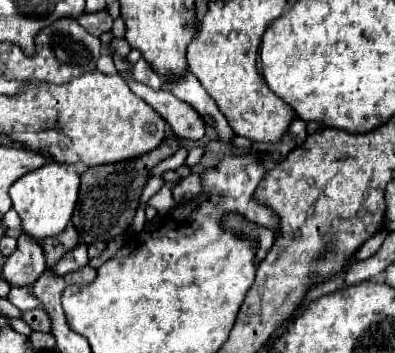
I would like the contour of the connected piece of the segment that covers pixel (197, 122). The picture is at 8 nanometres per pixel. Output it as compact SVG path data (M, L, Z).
M129 81L131 91L141 97L147 105L151 105L173 129L173 133L179 139L187 139L187 141L199 141L205 137L205 123L199 117L197 111L193 111L193 107L189 107L189 103L177 99L171 91L153 91L141 83Z

